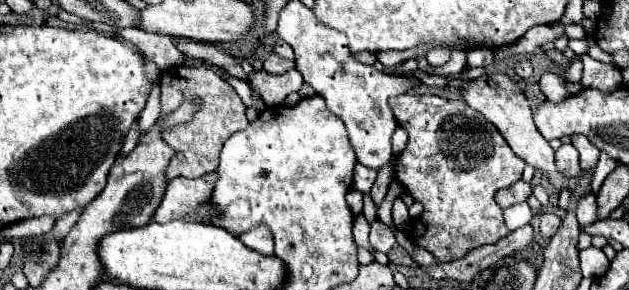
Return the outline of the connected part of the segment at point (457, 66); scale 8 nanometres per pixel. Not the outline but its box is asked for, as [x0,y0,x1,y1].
[433,50,466,75]

